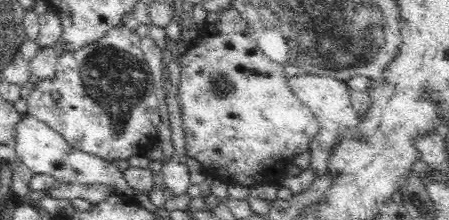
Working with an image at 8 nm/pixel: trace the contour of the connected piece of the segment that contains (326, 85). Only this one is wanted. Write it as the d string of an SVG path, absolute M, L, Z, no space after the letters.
M302 73L298 78L289 79L289 86L305 105L308 105L320 121L321 129L316 138L311 140L308 151L310 152L310 168L315 175L329 173L332 155L340 148L343 140L357 144L368 144L368 134L360 129L362 119L354 110L351 98L351 87L348 82L343 82L331 77L308 75Z

